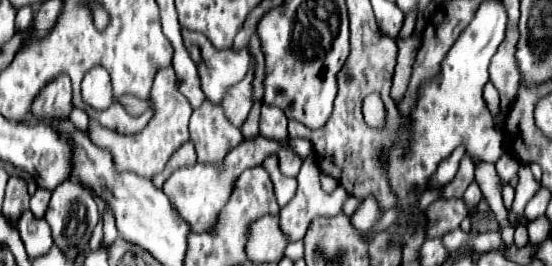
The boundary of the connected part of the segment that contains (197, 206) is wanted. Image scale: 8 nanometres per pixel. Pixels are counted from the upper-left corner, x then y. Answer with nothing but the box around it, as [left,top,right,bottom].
[162,136,302,234]

